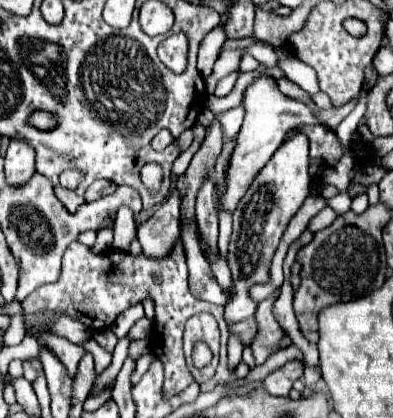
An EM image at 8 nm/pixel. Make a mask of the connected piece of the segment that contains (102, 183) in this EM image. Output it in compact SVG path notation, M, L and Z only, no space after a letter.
M96 180L86 190L86 202L98 200L98 198L102 198L106 194L112 194L114 190L116 190L116 184L112 184L112 180Z

